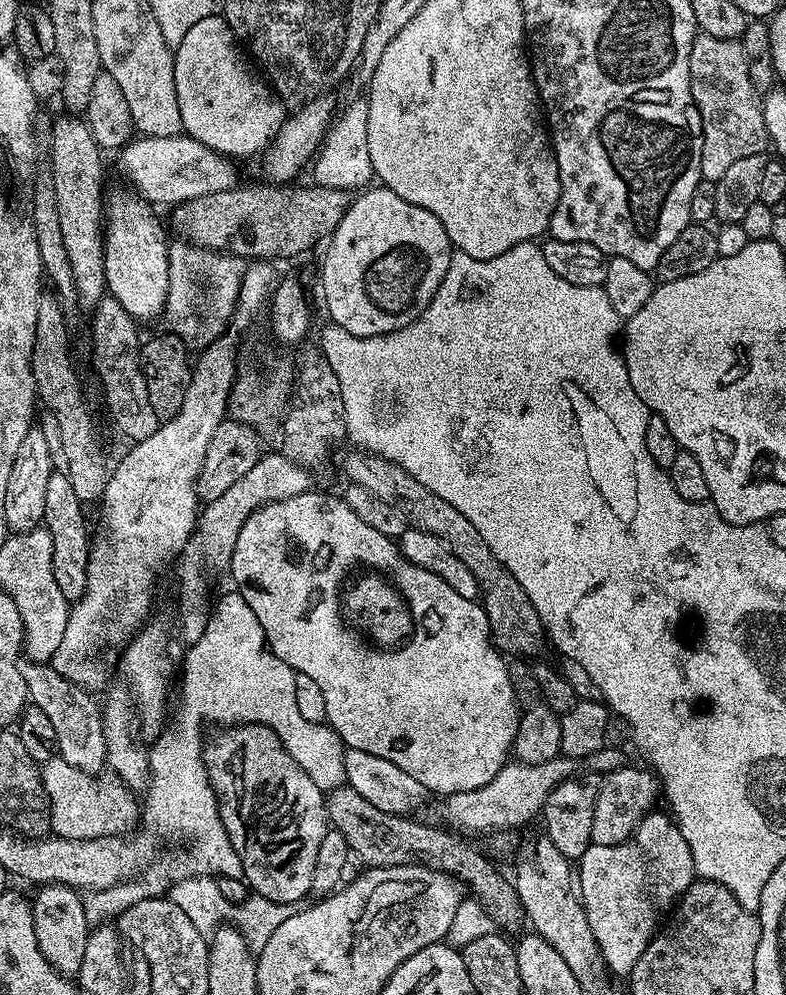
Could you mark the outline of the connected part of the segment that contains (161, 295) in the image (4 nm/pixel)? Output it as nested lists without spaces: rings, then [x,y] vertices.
[[[127,191],[128,192],[116,192],[109,200],[108,197],[106,200],[106,219],[102,224],[102,235],[104,238],[104,269],[106,270],[106,286],[108,287],[107,295],[118,298],[118,302],[122,302],[122,306],[126,309],[126,314],[133,316],[137,322],[144,322],[144,320],[154,319],[159,312],[163,313],[168,302],[168,250],[170,247],[170,239],[168,240],[168,236],[170,237],[170,232],[166,227],[165,221],[163,224],[163,222],[156,217],[157,209],[153,207],[153,205],[149,204],[147,200],[142,199],[142,197],[137,196],[135,191]]]

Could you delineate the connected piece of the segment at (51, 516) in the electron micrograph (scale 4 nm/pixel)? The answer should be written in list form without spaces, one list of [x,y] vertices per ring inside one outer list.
[[[60,470],[53,471],[50,482],[46,482],[43,527],[50,534],[50,542],[54,542],[54,578],[69,602],[80,600],[86,590],[88,559],[92,553],[92,540],[88,536],[88,520],[84,517],[84,508],[78,494],[74,494],[74,486],[70,486],[67,474]]]

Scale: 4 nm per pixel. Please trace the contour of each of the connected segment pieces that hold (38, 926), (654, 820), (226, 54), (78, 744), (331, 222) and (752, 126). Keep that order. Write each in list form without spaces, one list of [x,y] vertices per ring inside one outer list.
[[[46,884],[39,889],[35,897],[31,897],[32,917],[34,918],[34,938],[38,938],[38,946],[62,975],[69,978],[75,977],[82,966],[82,958],[86,954],[86,942],[90,925],[84,909],[84,896],[77,889],[67,884]]]
[[[660,810],[642,818],[630,842],[614,846],[591,844],[586,854],[580,856],[578,895],[600,947],[604,967],[613,977],[631,977],[666,913],[695,879],[696,863],[690,858],[690,846],[686,846],[682,830],[671,815],[663,816]]]
[[[220,14],[202,18],[202,22],[194,22],[194,26],[186,30],[186,38],[182,38],[180,45],[174,49],[174,90],[178,94],[181,129],[202,142],[202,146],[229,158],[259,157],[286,119],[285,103],[273,92],[272,85],[263,75],[255,76],[252,73],[251,66],[244,58],[245,53],[232,33],[231,26]]]
[[[31,662],[23,665],[24,677],[26,678],[26,690],[28,699],[38,710],[42,710],[54,725],[56,735],[56,750],[63,760],[70,762],[75,768],[89,774],[99,773],[99,768],[105,767],[108,751],[106,750],[106,738],[104,737],[104,718],[101,705],[95,700],[93,693],[86,688],[79,688],[74,682],[70,682],[58,670],[54,670],[51,663],[33,664]]]
[[[263,182],[264,184],[252,184],[249,188],[243,188],[243,186],[237,186],[230,190],[222,190],[218,194],[206,194],[205,196],[199,196],[193,200],[189,200],[183,204],[175,205],[171,209],[172,212],[172,224],[170,220],[170,228],[173,233],[176,232],[177,237],[183,238],[187,243],[194,244],[198,248],[205,250],[224,250],[220,248],[226,248],[227,253],[233,254],[235,257],[241,258],[240,256],[252,256],[248,258],[272,258],[268,256],[300,256],[307,248],[312,247],[314,244],[327,241],[328,237],[331,236],[332,231],[338,226],[338,222],[342,222],[342,218],[346,214],[346,210],[350,207],[353,202],[354,196],[351,191],[343,188],[334,188],[331,186],[312,186],[316,188],[292,188],[290,186],[277,186],[272,182]]]
[[[697,35],[690,50],[690,90],[702,122],[703,179],[716,182],[734,162],[761,155],[769,147],[761,93],[750,80],[740,40]]]

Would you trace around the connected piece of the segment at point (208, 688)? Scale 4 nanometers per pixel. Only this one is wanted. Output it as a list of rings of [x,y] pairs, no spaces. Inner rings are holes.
[[[229,590],[224,597],[216,604],[216,609],[211,609],[208,624],[202,630],[202,638],[198,638],[198,642],[194,642],[187,649],[188,652],[182,656],[182,668],[184,664],[184,685],[180,690],[184,694],[184,705],[180,708],[180,724],[176,724],[172,728],[172,732],[167,730],[161,731],[159,735],[151,741],[149,749],[149,762],[152,778],[150,787],[147,789],[146,797],[148,796],[148,804],[146,800],[146,816],[153,820],[166,835],[172,840],[189,840],[190,843],[185,846],[184,853],[180,856],[180,864],[184,867],[183,875],[187,876],[211,876],[219,878],[241,878],[244,871],[242,870],[242,858],[240,853],[236,851],[236,847],[232,844],[232,837],[228,835],[226,826],[220,817],[220,809],[218,807],[218,793],[212,789],[212,783],[208,781],[208,770],[204,766],[204,757],[202,755],[202,739],[200,740],[200,723],[203,720],[217,720],[217,725],[220,726],[235,726],[238,724],[265,724],[270,730],[274,730],[274,734],[278,734],[278,738],[282,742],[284,748],[290,756],[298,762],[298,766],[302,766],[302,770],[306,770],[306,774],[310,774],[310,778],[314,778],[314,782],[325,790],[336,788],[346,781],[346,762],[344,754],[346,746],[340,741],[340,735],[332,728],[329,728],[327,723],[315,724],[314,722],[306,722],[306,718],[302,718],[302,714],[298,714],[298,705],[294,699],[294,678],[296,673],[293,672],[290,666],[286,666],[286,662],[282,662],[278,657],[273,656],[264,638],[262,630],[262,622],[258,622],[257,616],[254,615],[254,610],[250,610],[246,598],[242,598],[242,594],[235,590]]]

